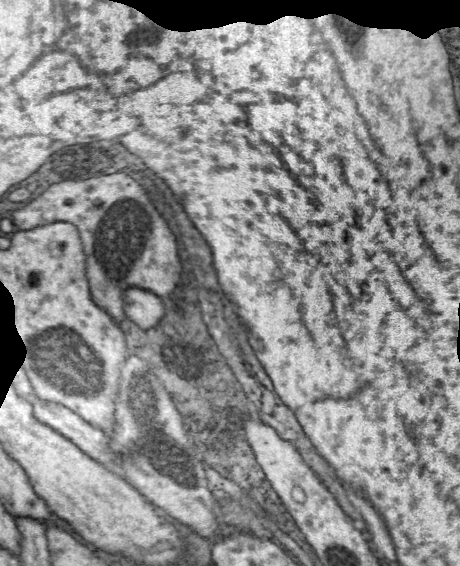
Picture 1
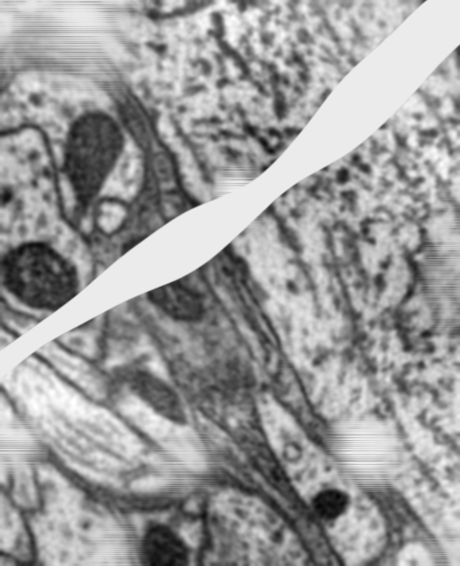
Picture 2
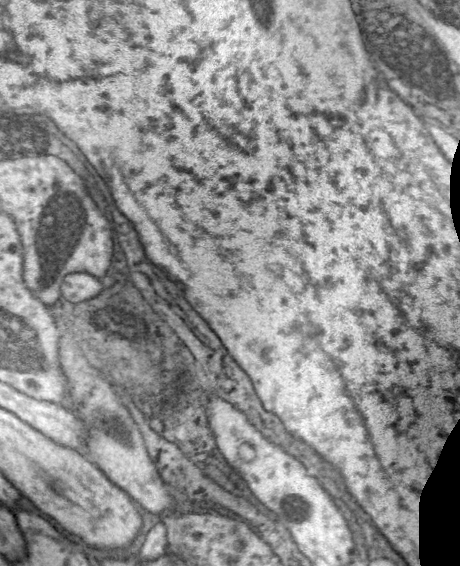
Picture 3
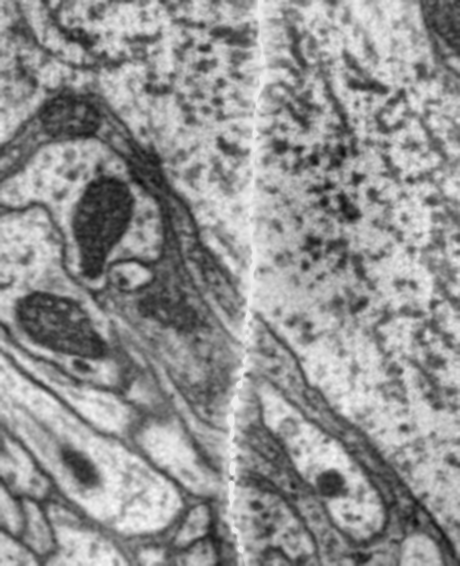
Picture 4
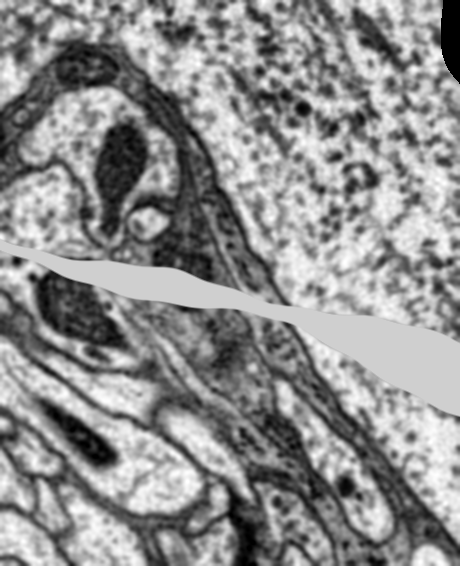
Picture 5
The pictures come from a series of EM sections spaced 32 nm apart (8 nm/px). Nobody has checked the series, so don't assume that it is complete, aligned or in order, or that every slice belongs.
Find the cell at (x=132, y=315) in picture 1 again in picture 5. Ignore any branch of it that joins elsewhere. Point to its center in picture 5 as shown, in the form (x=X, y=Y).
(x=148, y=222)

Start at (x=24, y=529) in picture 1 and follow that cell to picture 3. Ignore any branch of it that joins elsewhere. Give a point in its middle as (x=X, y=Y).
(x=10, y=543)

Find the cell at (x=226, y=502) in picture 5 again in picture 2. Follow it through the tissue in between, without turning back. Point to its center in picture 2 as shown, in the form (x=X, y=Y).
(x=194, y=506)

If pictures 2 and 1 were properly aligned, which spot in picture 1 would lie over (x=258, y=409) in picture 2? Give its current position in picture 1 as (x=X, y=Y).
(x=259, y=451)

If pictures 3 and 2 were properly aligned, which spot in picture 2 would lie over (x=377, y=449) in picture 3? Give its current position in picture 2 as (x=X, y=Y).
(x=407, y=439)

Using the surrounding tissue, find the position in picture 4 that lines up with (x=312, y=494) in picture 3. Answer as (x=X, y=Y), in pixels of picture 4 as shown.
(x=348, y=470)

